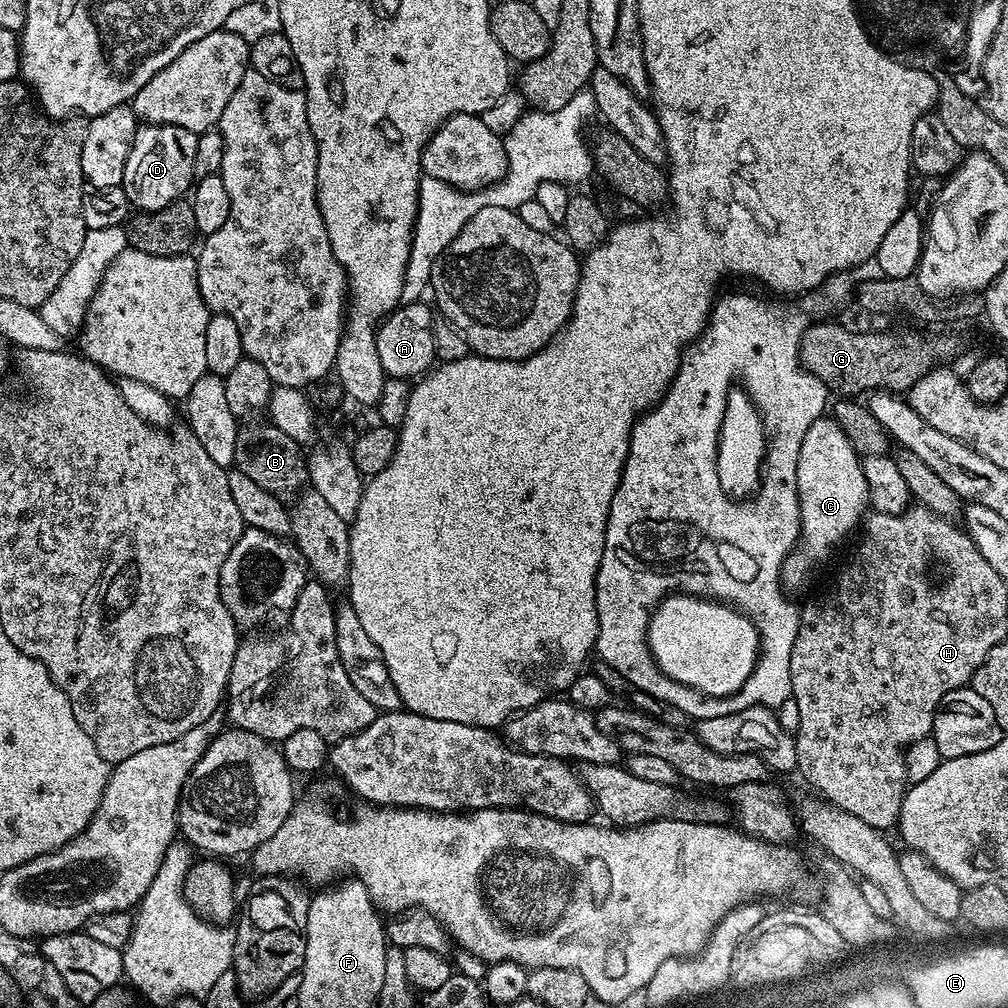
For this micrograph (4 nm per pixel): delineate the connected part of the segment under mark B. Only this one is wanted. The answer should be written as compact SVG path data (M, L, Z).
M272 423L252 424L249 428L244 426L240 428L236 439L234 468L235 471L246 474L250 482L262 486L262 490L274 494L274 498L288 502L297 494L303 493L309 483L308 461L305 453L300 453L300 450L302 450L301 445L294 438L287 437Z

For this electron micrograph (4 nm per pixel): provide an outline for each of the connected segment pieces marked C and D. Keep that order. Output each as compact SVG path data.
M834 418L815 420L802 438L802 450L796 467L796 489L800 499L800 538L798 546L788 553L782 569L785 589L800 588L808 571L820 564L848 535L861 527L869 511L866 474L861 453L846 438Z
M144 124L137 127L130 158L126 158L122 185L133 209L144 214L157 212L181 199L193 187L197 139L197 133L182 126Z

